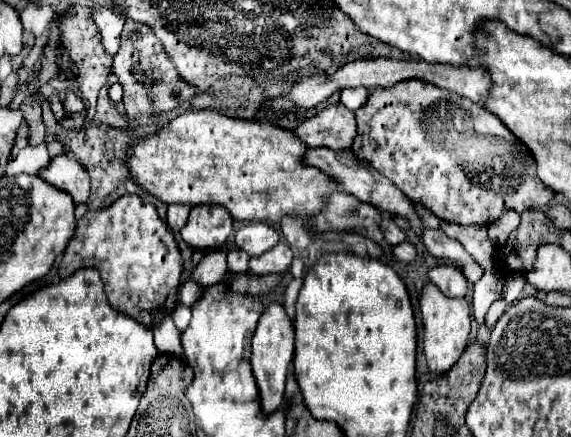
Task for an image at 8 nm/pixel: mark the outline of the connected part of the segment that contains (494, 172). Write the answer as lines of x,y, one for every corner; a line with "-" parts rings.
408,79
390,89
370,89
366,105
354,113
358,121
358,135
354,139
356,157
400,187
410,201
422,203
442,221
458,225
490,225
508,209
518,213
526,209
544,209
554,197
554,191
542,185
536,177
536,161
530,151
506,129
504,123
490,121
484,107
454,93
450,95
432,83

